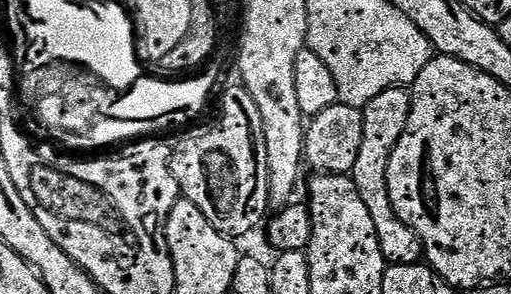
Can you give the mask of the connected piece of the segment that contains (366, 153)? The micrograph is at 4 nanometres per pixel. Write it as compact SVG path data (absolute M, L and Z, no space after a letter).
M407 87L381 91L377 99L368 103L363 109L365 135L353 170L355 185L361 191L361 197L365 199L365 205L369 207L374 223L379 228L382 251L392 265L417 265L425 257L422 237L417 231L409 228L400 217L396 217L395 208L391 206L391 193L387 189L387 169L391 165L391 153L399 146L400 139L407 132L412 104L413 93Z

